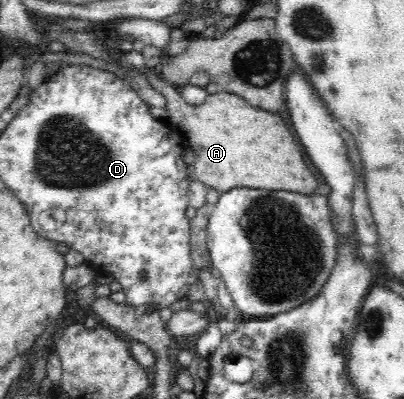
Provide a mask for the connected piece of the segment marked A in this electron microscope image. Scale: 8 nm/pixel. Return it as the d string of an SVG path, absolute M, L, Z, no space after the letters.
M147 75L147 80L167 99L168 123L175 125L186 146L194 152L194 177L208 189L215 189L218 194L232 188L256 188L310 196L318 187L280 115L255 108L239 95L222 89L207 94L200 105L190 105L179 89L166 80L154 75Z

